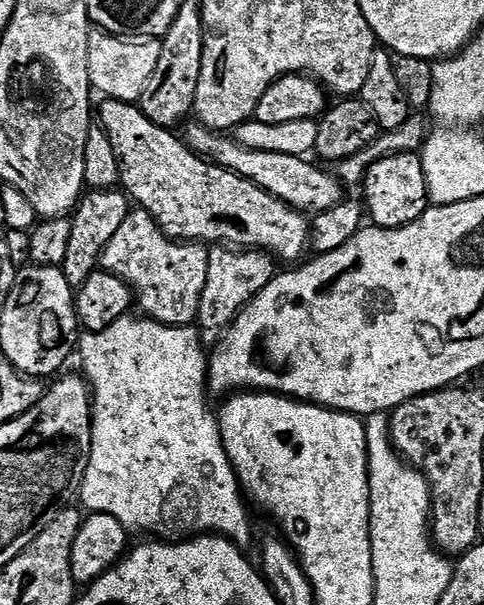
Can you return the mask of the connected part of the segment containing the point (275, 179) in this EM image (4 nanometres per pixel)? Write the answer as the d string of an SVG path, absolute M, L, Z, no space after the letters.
M192 123L185 133L183 140L189 149L199 157L207 159L211 164L220 166L221 169L229 169L239 177L246 178L250 183L262 187L270 195L278 200L285 201L292 209L299 209L305 215L315 215L331 208L345 200L346 189L341 185L335 172L328 173L319 164L311 165L311 160L294 155L282 155L278 151L254 151L239 145L231 136L215 129L207 129L205 125Z

